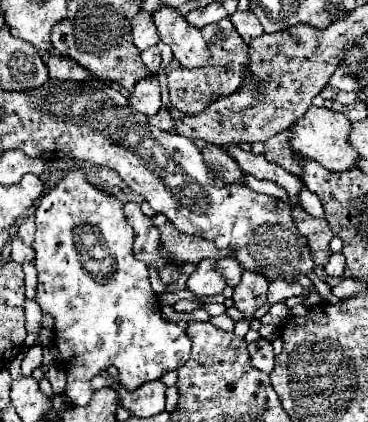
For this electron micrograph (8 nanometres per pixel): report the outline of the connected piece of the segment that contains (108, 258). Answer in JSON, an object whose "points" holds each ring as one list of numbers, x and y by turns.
{"points":[[80,166,66,170,62,180,42,196,36,208,36,238,32,244,36,252,34,266,38,270,36,302,56,322,54,342,68,376,64,394,74,406,86,406,90,402,94,390,88,380,108,366,118,368,120,384,126,390,136,390,144,382,158,380,164,372,180,368,190,356,186,332,162,318,158,296,148,280,148,268,132,252,134,232,128,220,124,220,122,208,124,204,114,194,92,186]]}

